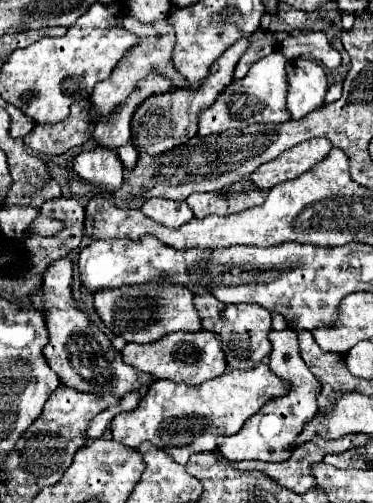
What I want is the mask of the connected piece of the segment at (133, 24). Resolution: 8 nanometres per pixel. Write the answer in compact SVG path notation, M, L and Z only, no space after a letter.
M125 16L125 18L123 18L123 26L125 26L129 32L137 34L137 36L141 38L141 42L139 42L137 46L133 46L133 50L129 50L129 54L125 54L125 56L119 60L119 64L115 66L113 74L111 74L107 80L103 80L103 82L99 82L99 84L95 86L95 90L93 90L91 98L89 98L89 102L91 102L91 110L97 114L97 120L109 118L111 112L115 112L119 106L125 104L125 100L131 96L131 92L137 88L137 84L139 84L141 80L145 80L149 74L153 74L153 72L155 72L155 74L161 74L161 76L165 76L165 78L169 78L169 82L171 82L175 88L187 86L187 80L185 80L185 78L177 72L177 68L173 66L173 50L175 50L175 40L177 40L177 36L175 36L175 28L169 26L167 18L157 20L157 22L153 22L153 24L143 24L143 22L139 22L137 18L133 18L133 16Z

